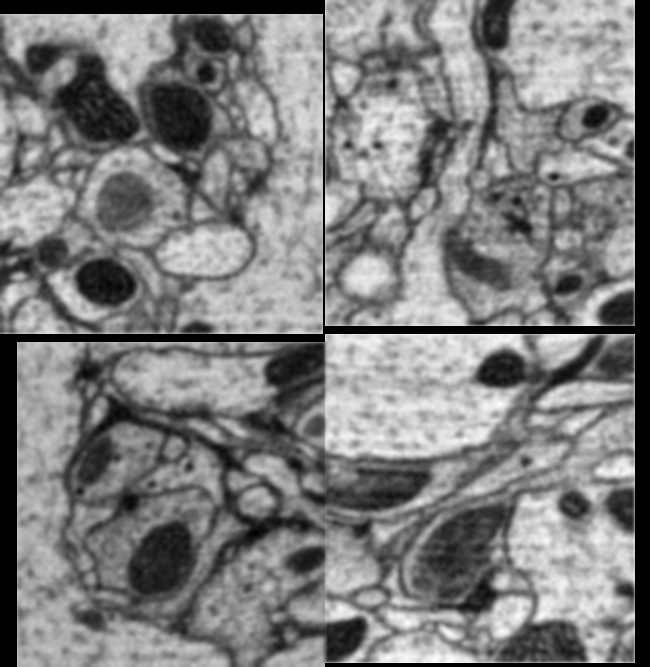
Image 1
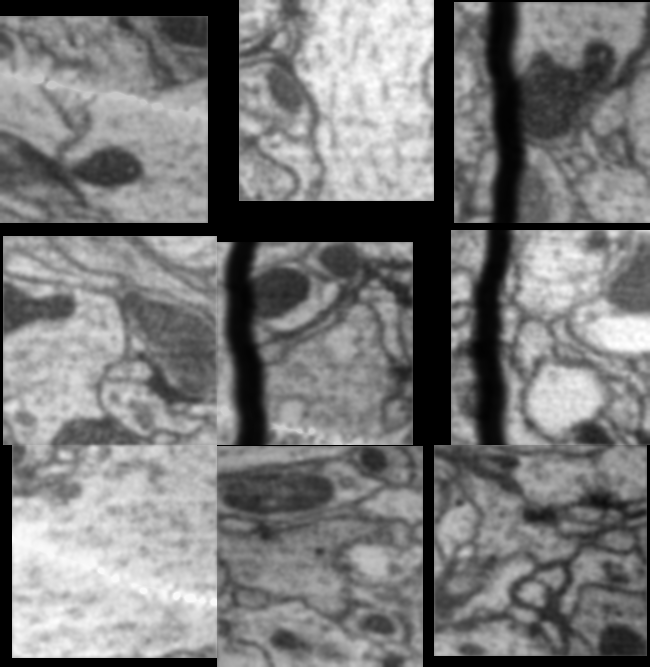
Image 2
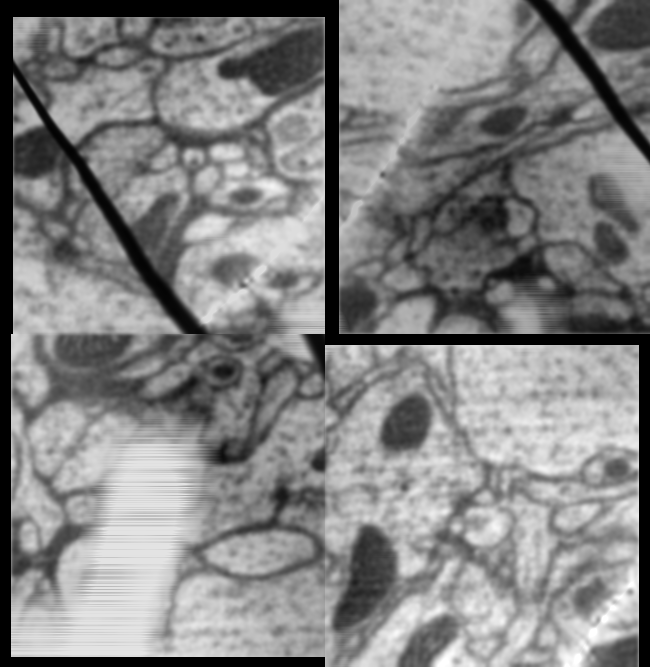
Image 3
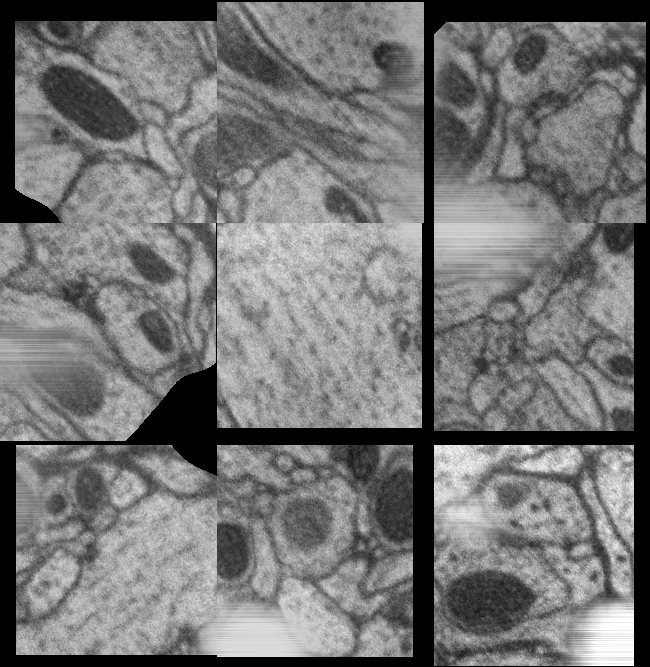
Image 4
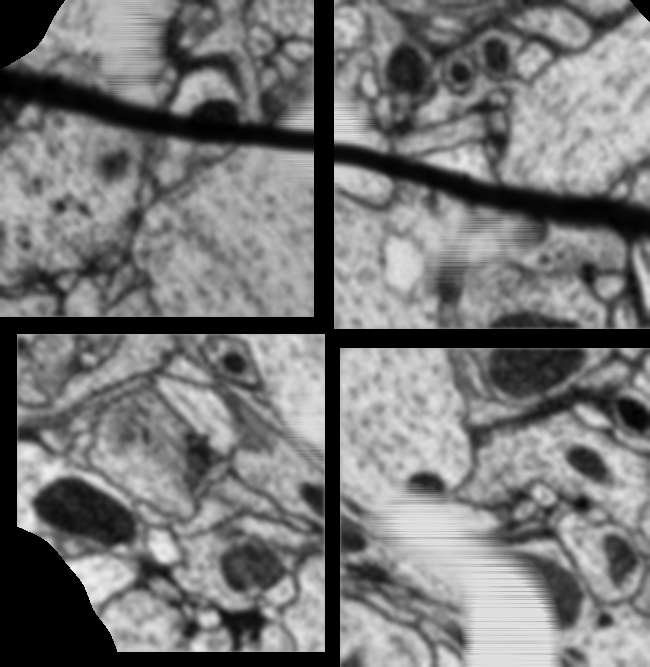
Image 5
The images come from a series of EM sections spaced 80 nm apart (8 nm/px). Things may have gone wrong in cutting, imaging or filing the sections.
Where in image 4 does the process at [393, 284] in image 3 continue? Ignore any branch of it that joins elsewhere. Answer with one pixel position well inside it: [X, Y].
[160, 155]

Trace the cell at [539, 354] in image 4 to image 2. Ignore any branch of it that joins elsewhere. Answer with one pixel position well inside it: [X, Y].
[481, 250]

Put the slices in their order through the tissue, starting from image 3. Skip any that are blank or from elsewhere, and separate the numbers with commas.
3, 5, 4, 1, 2

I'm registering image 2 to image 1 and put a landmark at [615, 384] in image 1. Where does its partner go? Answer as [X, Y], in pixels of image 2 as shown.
[6, 180]

